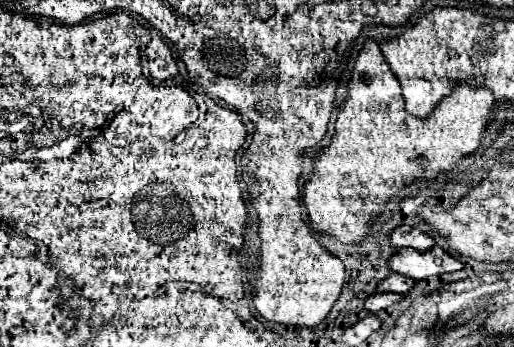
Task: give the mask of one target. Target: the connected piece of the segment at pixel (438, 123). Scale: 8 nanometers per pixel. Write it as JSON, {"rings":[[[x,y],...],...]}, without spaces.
{"rings":[[[368,39],[356,57],[352,77],[348,79],[344,107],[338,113],[334,135],[330,145],[324,147],[314,157],[314,171],[304,183],[304,203],[316,233],[336,235],[342,243],[358,243],[364,239],[370,217],[382,213],[384,201],[394,197],[402,185],[414,179],[434,179],[440,171],[454,169],[462,155],[468,155],[480,147],[482,135],[486,131],[486,121],[494,105],[490,89],[464,85],[462,81],[450,85],[452,93],[446,95],[430,113],[430,117],[418,119],[404,109],[404,99],[400,95],[398,79],[386,65],[386,59],[374,39]]]}

